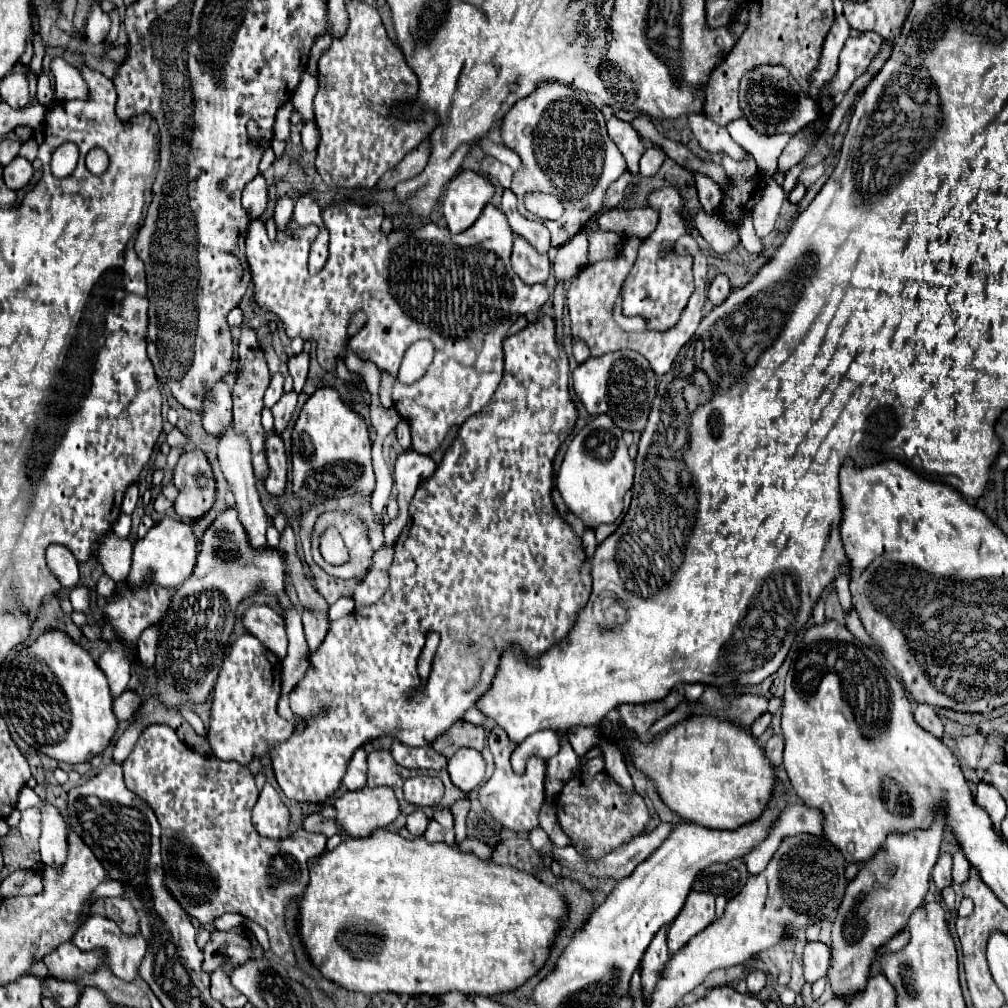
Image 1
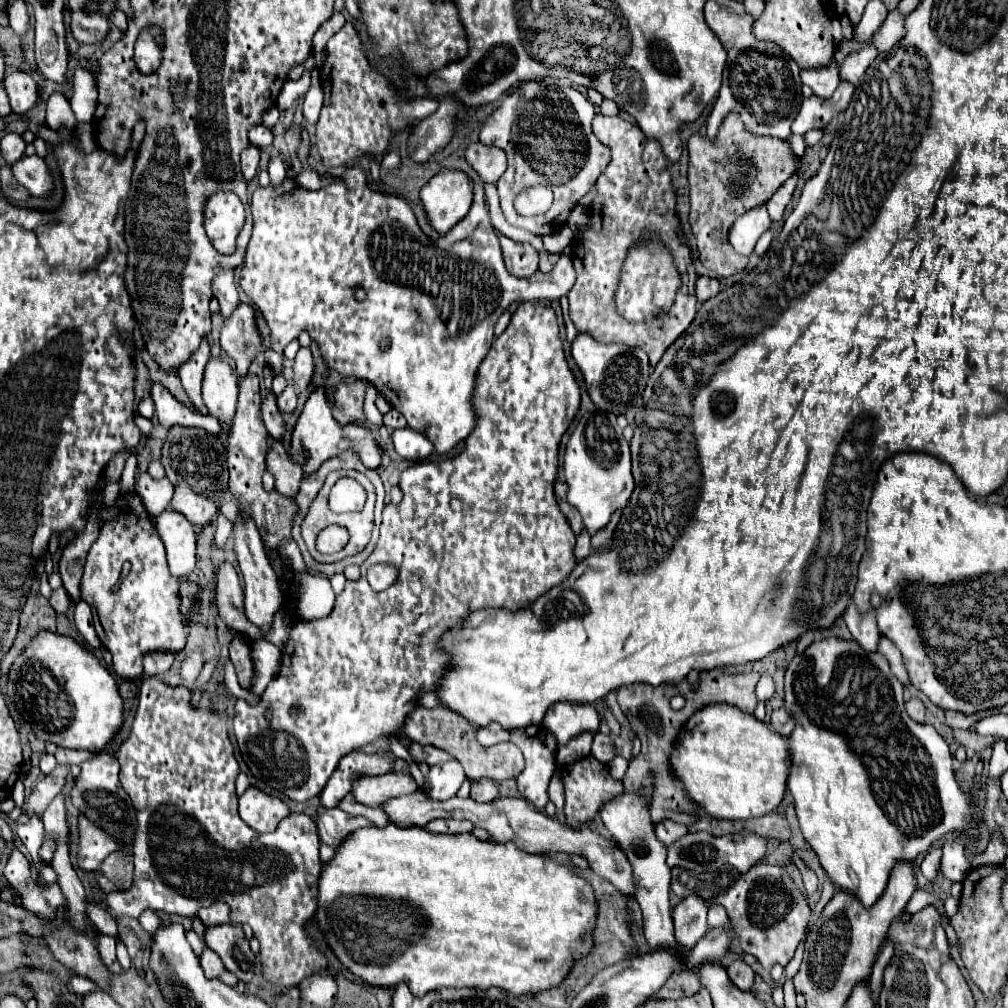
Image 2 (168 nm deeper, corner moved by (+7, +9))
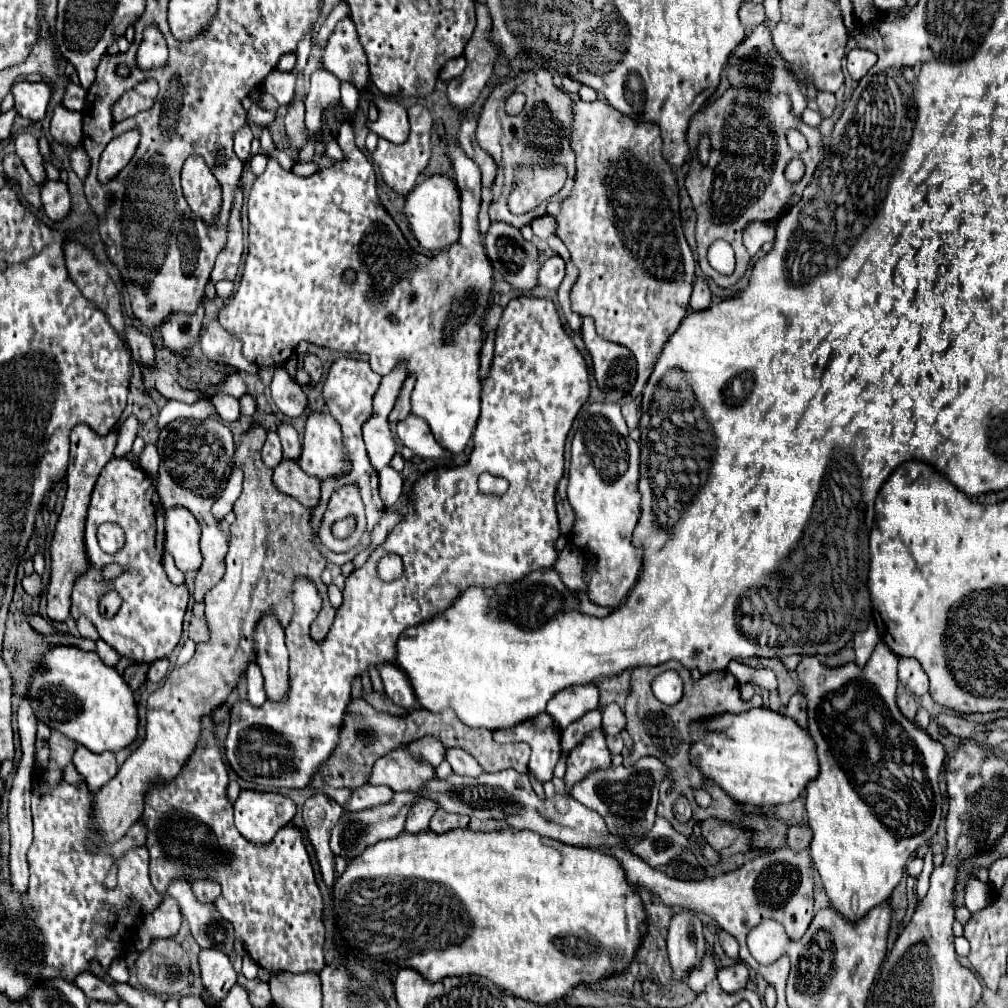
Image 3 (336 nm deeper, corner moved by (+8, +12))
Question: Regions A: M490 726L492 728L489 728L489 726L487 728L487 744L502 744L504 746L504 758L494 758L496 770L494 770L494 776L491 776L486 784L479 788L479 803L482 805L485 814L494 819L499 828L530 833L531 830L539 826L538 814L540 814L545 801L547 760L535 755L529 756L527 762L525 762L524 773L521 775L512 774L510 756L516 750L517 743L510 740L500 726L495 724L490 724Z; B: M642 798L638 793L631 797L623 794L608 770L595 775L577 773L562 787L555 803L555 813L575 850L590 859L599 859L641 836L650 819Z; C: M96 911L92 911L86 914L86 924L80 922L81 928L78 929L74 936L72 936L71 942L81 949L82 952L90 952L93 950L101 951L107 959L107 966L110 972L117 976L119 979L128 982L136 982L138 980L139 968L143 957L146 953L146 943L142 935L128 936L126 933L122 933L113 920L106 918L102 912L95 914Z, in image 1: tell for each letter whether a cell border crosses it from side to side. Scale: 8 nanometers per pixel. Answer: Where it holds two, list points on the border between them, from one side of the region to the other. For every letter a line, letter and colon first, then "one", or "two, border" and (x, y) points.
A: one
B: one
C: one

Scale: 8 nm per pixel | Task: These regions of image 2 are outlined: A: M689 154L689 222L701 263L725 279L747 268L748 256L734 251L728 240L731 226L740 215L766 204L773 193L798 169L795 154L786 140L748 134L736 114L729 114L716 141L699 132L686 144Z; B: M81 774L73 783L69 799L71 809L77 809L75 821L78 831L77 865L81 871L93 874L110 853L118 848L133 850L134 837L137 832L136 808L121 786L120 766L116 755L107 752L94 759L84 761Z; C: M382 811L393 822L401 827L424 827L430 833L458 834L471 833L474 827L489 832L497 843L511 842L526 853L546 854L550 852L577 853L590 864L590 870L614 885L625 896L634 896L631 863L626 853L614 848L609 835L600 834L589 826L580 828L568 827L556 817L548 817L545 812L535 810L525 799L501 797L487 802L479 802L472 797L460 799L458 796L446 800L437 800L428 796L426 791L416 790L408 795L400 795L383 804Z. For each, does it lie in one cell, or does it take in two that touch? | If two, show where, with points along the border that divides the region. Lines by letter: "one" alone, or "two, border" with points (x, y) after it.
A: one
B: two, border (77, 815), (84, 814), (105, 833), (110, 834), (119, 846)
C: two, border (474, 826), (467, 820), (435, 818), (425, 827)

